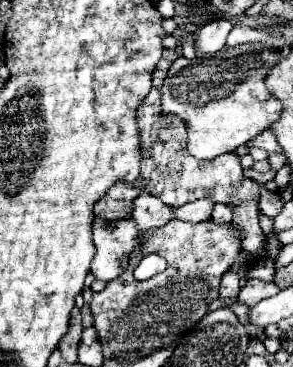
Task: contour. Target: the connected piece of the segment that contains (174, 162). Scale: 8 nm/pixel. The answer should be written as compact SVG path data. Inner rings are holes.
M164 49L153 74L150 94L138 108L138 126L140 126L140 142L142 142L142 174L132 184L116 184L112 186L106 196L96 202L96 216L98 218L126 218L126 212L134 208L134 200L140 194L158 196L168 206L184 206L199 199L210 198L214 203L234 204L232 207L232 226L240 230L242 248L252 254L260 254L266 258L264 246L264 232L258 224L258 190L260 184L246 178L240 166L240 156L230 152L218 156L214 160L196 160L186 152L186 124L178 120L178 116L164 114L160 108L160 89L166 77L170 64L176 60L174 50ZM248 216L248 218L246 218Z

